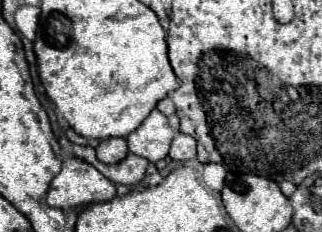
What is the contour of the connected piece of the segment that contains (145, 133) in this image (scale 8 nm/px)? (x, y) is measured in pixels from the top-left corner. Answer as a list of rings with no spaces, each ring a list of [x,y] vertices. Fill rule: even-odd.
[[[153,109],[145,117],[145,121],[127,135],[129,151],[149,159],[151,163],[157,163],[159,159],[167,157],[173,135],[175,135],[175,131],[167,123],[167,117],[161,115],[161,111]]]

